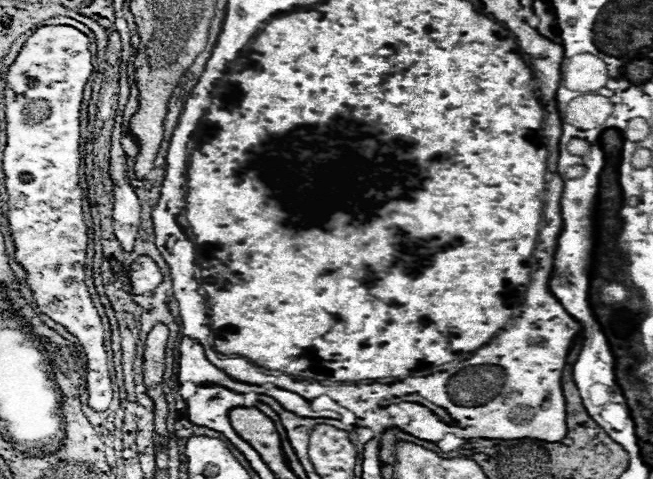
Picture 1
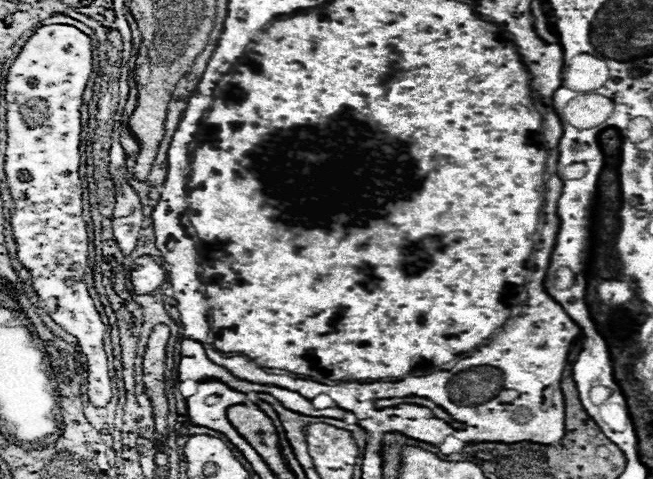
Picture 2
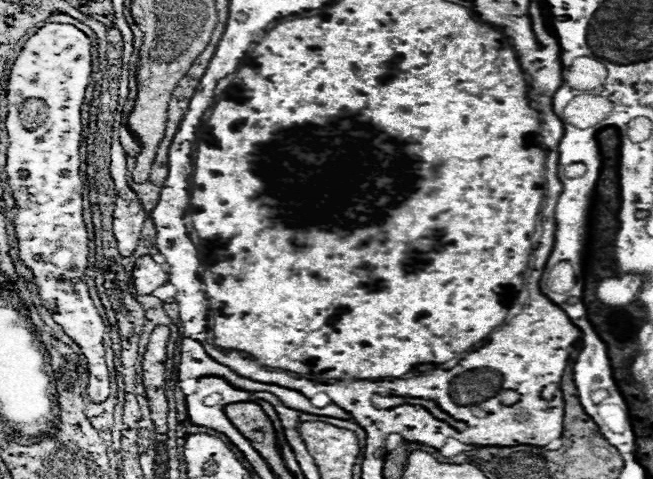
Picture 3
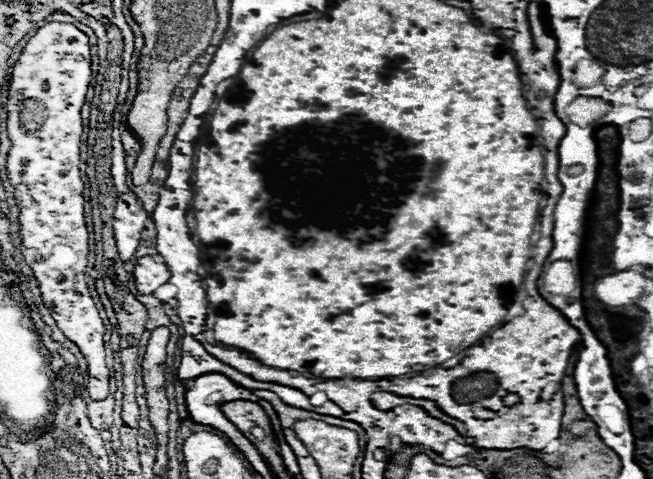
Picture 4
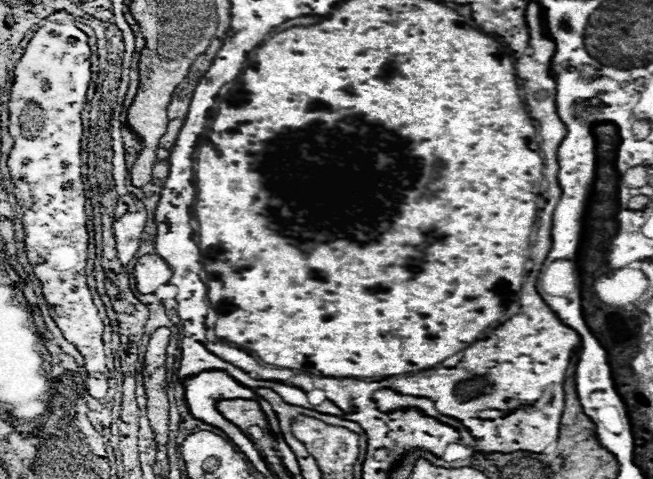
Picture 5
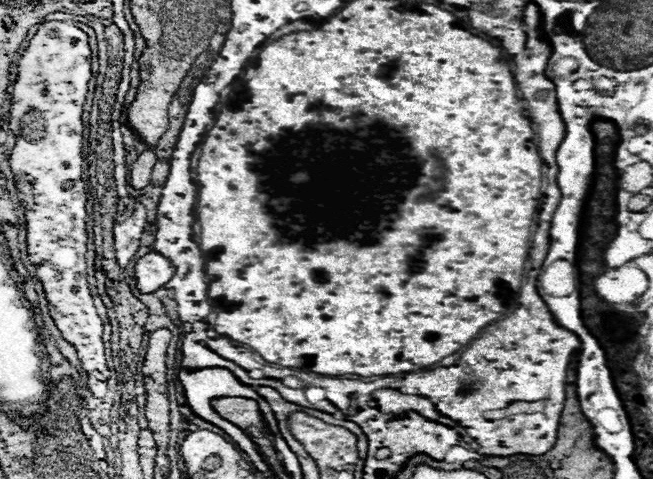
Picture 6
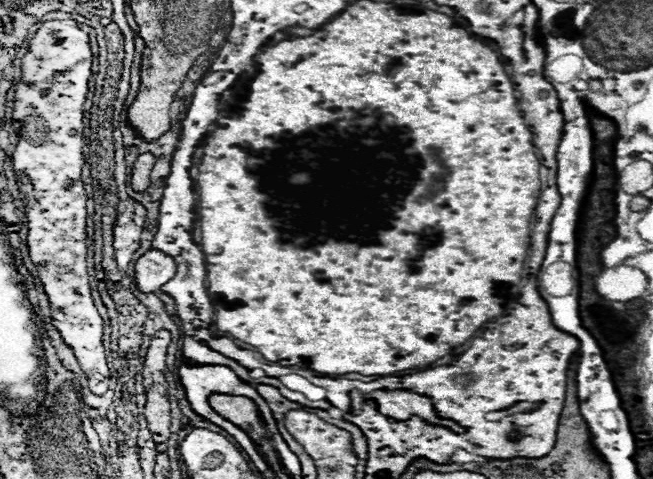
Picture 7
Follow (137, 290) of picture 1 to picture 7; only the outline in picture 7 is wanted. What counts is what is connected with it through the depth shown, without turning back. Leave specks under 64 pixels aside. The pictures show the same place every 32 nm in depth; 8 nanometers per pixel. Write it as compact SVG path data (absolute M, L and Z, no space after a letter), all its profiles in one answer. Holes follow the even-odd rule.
M148 250L136 262L136 286L140 292L160 290L176 274L176 264L164 252Z

